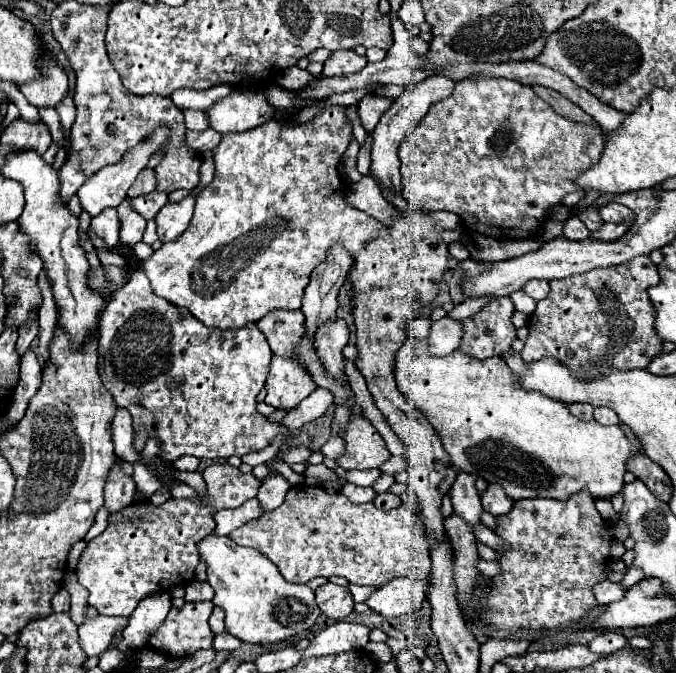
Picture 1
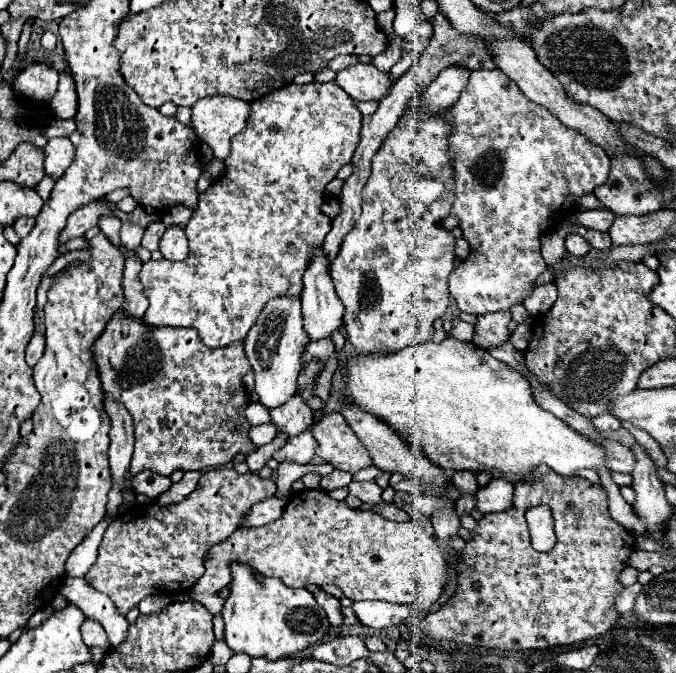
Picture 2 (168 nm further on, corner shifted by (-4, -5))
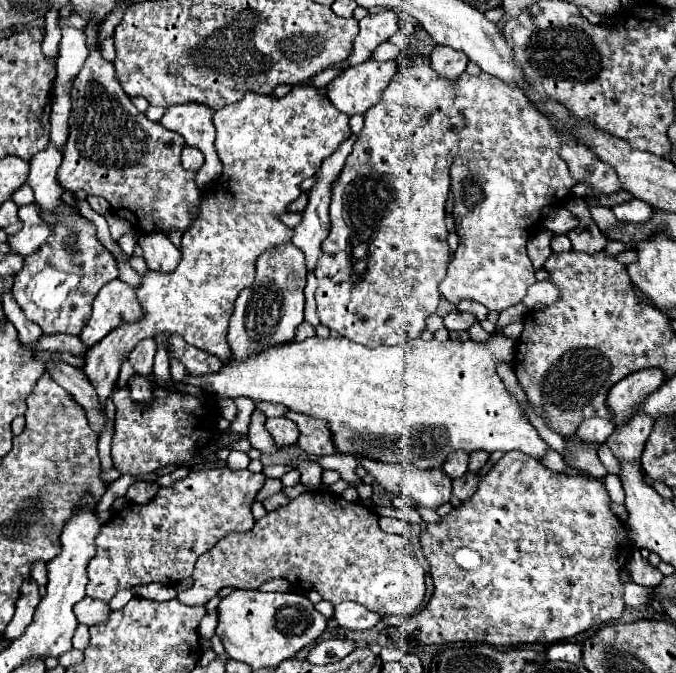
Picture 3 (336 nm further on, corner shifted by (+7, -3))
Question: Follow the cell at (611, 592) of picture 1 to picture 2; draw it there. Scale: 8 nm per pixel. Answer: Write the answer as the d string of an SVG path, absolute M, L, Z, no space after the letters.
M634 583L634 585L626 587L626 589L616 597L616 607L618 607L620 613L628 613L628 615L634 613L634 603L636 603L636 597L638 597L640 589L642 589L642 585L640 585L640 583Z

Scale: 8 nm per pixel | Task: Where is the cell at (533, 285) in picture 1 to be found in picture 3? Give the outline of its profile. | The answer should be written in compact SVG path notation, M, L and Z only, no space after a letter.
M541 281L541 283L533 283L529 289L527 289L527 295L523 299L523 305L529 309L529 311L539 311L539 309L545 309L549 307L551 303L555 303L559 299L559 291L553 283L549 281Z

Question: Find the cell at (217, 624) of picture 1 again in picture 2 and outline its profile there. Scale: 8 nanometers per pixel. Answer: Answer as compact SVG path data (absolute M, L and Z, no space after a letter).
M304 489L300 493L294 493L280 519L262 527L240 527L226 541L214 545L208 551L206 573L196 581L190 597L202 603L212 615L220 613L222 599L218 597L218 593L230 583L232 563L250 565L258 575L278 577L288 587L308 587L308 585L322 587L330 583L340 587L342 593L352 601L380 599L388 603L412 605L414 613L428 611L438 601L442 593L444 569L446 569L444 557L434 537L424 533L424 529L418 527L414 521L396 523L396 521L384 519L382 515L374 511L352 509L344 501L334 501L322 489Z

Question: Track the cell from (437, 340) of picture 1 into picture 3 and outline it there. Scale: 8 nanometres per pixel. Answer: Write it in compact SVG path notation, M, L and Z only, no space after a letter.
M453 311L449 313L445 319L445 327L449 331L467 331L471 327L471 323L475 321L473 315L467 315L467 313L459 313L459 311Z

